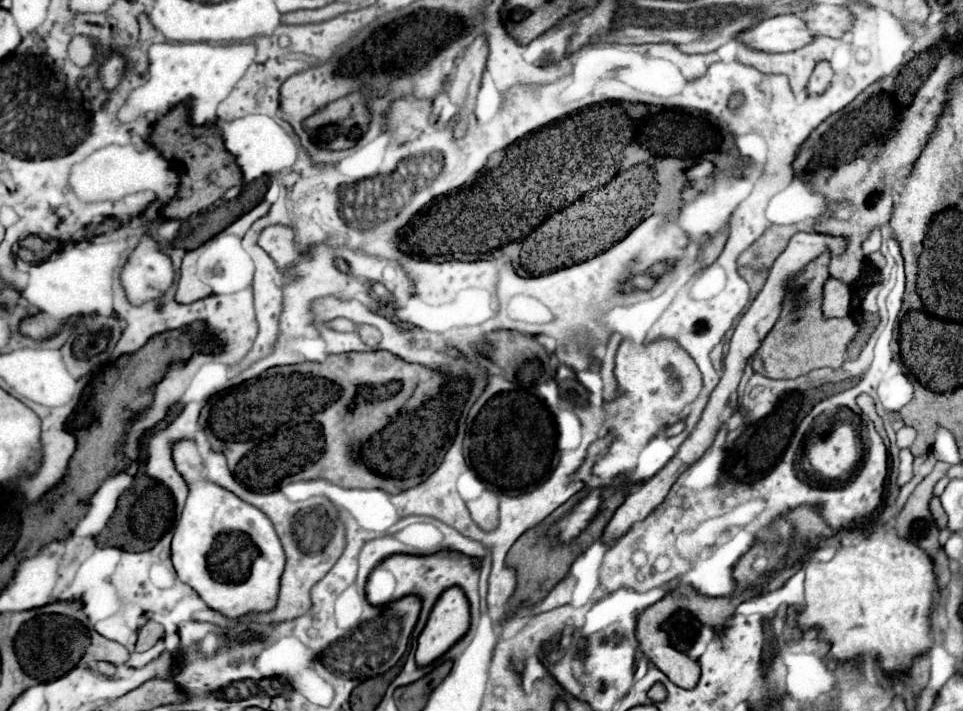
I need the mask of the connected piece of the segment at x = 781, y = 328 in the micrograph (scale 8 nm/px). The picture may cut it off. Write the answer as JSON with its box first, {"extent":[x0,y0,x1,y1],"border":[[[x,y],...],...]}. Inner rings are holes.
{"extent":[752,251,858,379],"border":[[[824,251],[788,281],[782,301],[782,313],[752,359],[752,367],[758,375],[770,379],[796,379],[814,369],[838,369],[844,363],[844,353],[858,333],[858,323],[852,317],[826,319],[822,315],[822,287],[830,277],[828,261],[830,253]]]}

